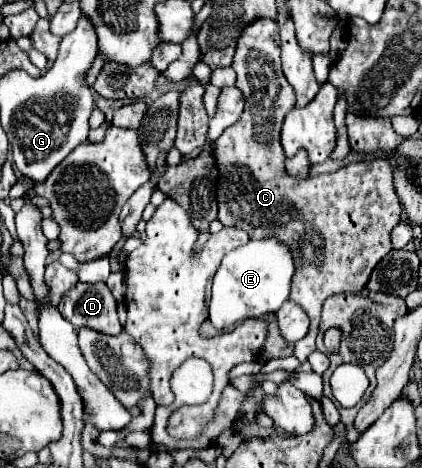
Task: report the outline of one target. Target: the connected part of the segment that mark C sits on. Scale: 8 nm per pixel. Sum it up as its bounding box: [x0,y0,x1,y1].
[213,19,401,363]

